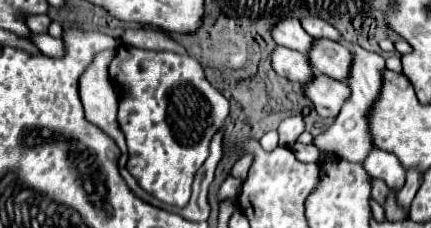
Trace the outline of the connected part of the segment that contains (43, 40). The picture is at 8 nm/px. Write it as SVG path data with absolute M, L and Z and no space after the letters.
M33 33L33 35L29 35L27 39L33 41L33 45L35 45L43 55L51 55L51 57L53 57L53 55L55 55L55 57L63 55L63 41L61 41L61 39L55 39L55 37L45 35L45 33L41 33L41 35Z

